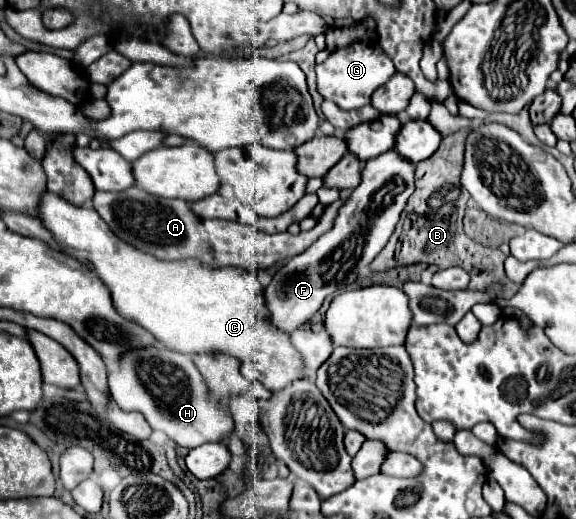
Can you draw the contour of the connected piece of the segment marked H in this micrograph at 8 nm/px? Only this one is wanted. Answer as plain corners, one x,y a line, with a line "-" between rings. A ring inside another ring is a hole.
156,342
156,346
148,346
144,350
130,350
128,354
124,354
124,358
118,358
116,368
108,372
108,384
112,386
112,392
110,392
112,398
116,400
116,404
122,410
142,412
144,418
148,420
148,424
152,426
152,430
164,432
178,446
196,448
204,442
222,442
234,430
232,416
226,410
222,410
222,406
218,402
208,400
204,380
202,380
198,368
194,366
192,358
186,354
180,354
180,352
172,352
158,342

